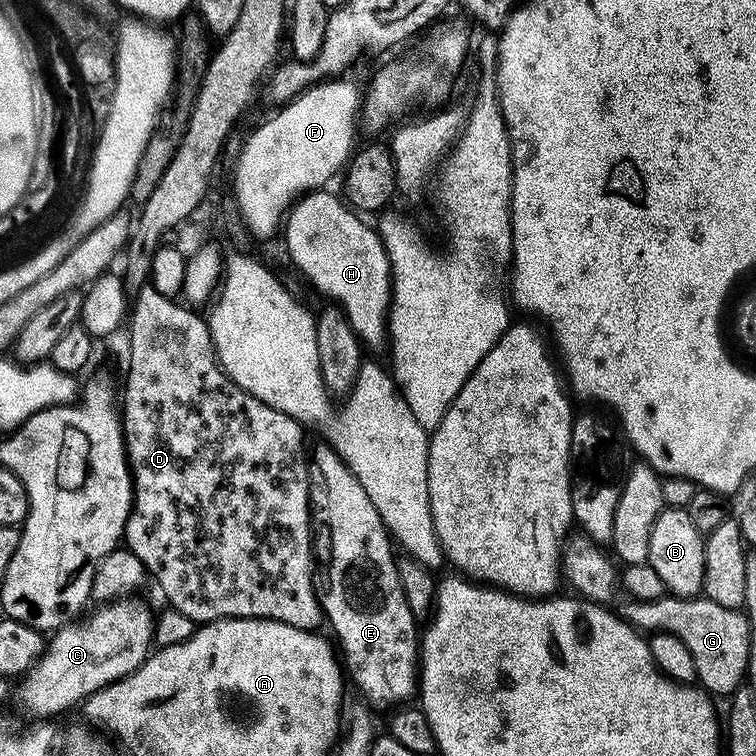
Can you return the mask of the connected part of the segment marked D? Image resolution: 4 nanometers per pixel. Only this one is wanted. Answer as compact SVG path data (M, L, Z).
M151 282L144 284L135 297L134 303L130 308L130 324L132 320L132 333L126 336L126 354L128 350L128 381L124 384L124 392L122 388L122 427L124 430L124 448L128 452L128 467L132 469L132 512L128 515L128 521L124 527L122 537L123 543L126 545L129 552L135 554L138 559L144 564L145 573L149 577L156 579L156 584L160 587L160 592L169 600L171 611L181 612L186 614L186 618L190 618L197 625L209 624L212 620L222 620L225 618L247 618L250 620L277 620L283 624L289 624L295 628L306 628L309 630L319 629L319 624L322 624L322 609L318 599L318 588L312 585L312 512L314 516L314 508L308 505L308 480L310 484L310 464L306 459L306 448L304 452L304 432L300 429L301 421L294 416L287 416L282 410L274 410L266 402L262 402L258 398L254 398L246 390L242 390L226 375L223 368L220 366L220 359L216 357L216 348L212 345L212 335L208 330L208 321L203 315L191 316L184 308L179 308L176 305L177 301L170 296L164 296Z

